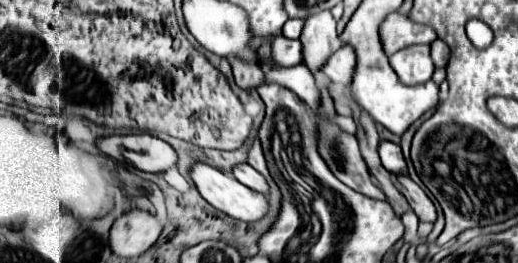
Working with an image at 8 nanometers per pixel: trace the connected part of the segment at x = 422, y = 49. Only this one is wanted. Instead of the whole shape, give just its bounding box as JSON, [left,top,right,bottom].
[390,44,434,86]

